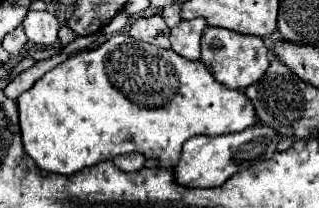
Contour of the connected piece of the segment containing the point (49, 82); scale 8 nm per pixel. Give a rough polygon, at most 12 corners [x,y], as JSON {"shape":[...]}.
{"shape":[[117,34],[17,104],[65,176],[255,124],[245,92]]}

